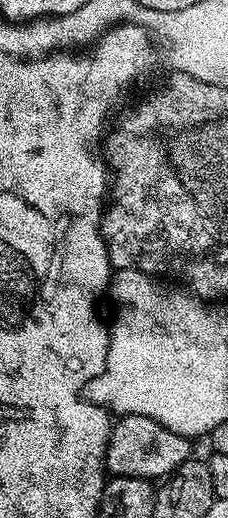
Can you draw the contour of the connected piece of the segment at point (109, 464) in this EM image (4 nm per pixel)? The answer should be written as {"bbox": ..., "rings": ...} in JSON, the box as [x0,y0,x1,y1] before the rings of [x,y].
{"bbox":[106,413,191,479],"rings":[[[127,413],[113,422],[110,442],[106,448],[106,472],[115,477],[165,479],[185,461],[191,460],[190,445],[191,438],[156,423],[156,419]]]}

